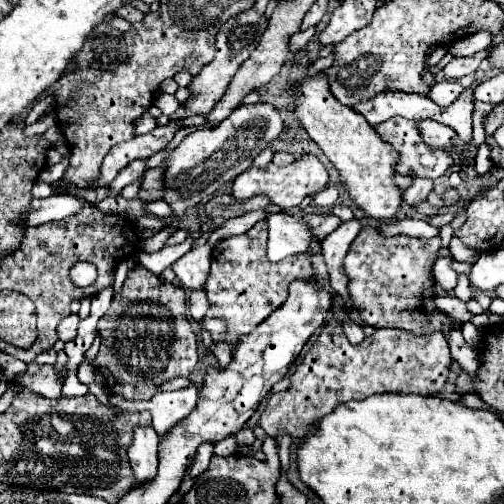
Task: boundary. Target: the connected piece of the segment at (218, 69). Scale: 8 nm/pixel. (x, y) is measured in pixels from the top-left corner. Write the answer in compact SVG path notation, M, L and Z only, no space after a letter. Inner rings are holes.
M253 7L249 11L233 15L227 23L221 25L221 29L215 35L217 37L217 41L215 41L215 51L217 51L215 59L207 67L203 67L203 71L189 85L189 89L195 93L195 97L183 105L183 109L187 113L207 115L215 107L215 103L223 97L229 81L233 79L233 75L241 67L241 63L251 55L251 51L259 43L259 39L261 39L261 35L263 35L263 31L265 31L267 25L269 25L267 15L265 13L257 13Z

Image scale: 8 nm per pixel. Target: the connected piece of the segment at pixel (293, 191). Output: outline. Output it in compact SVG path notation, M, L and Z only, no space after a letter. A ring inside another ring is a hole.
M305 155L303 159L297 159L295 163L291 163L287 167L263 167L263 169L251 167L251 169L247 169L245 173L241 173L233 181L231 195L235 199L239 199L239 201L251 199L255 195L265 195L271 203L275 203L275 205L279 205L283 209L289 209L289 207L301 205L301 201L305 197L317 195L321 189L325 189L327 181L329 181L329 173L321 165L321 161L317 157L313 157L313 155Z

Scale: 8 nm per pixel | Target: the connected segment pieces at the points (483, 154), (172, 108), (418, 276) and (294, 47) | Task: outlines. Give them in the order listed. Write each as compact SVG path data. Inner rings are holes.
M484 142L479 147L479 154L475 158L475 170L479 176L483 176L494 166L490 155L490 146Z
M167 93L159 95L157 101L155 101L155 105L157 105L157 107L163 111L163 115L167 115L167 117L173 117L173 115L179 111L179 107L181 107L181 103L175 99L175 95L167 95Z
M363 227L345 257L349 293L359 319L375 329L403 329L413 335L427 335L429 331L447 333L455 327L461 327L459 321L445 315L433 303L433 261L437 259L439 249L441 237L383 237L375 227Z
M307 29L307 31L299 31L297 33L297 37L293 37L291 41L289 41L289 49L295 53L295 51L299 51L299 49L303 49L307 43L309 43L309 39L315 35L315 29Z

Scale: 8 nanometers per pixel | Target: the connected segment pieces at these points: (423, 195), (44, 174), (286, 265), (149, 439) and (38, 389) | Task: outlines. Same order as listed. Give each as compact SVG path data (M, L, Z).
M413 179L411 187L403 191L403 201L407 205L419 205L427 201L427 195L433 191L433 181L429 179Z
M63 157L61 163L57 163L57 165L47 165L47 167L41 171L39 179L41 179L43 183L47 183L47 185L59 183L59 179L63 177L63 173L65 173L65 169L67 169L67 163L69 163L69 157Z
M265 220L259 221L243 235L227 237L213 247L211 273L205 283L209 311L201 319L211 339L227 341L235 347L241 335L251 333L289 297L289 285L297 279L315 279L309 255L291 255L279 263L267 259L268 229Z
M137 425L133 429L133 443L127 447L127 455L135 483L151 481L157 475L157 443L159 435L153 425Z
M63 351L59 353L55 365L29 363L27 371L21 375L15 375L15 379L11 381L15 385L15 393L19 393L21 389L29 389L43 397L59 397L63 377L67 375L65 363L67 363L67 355Z

